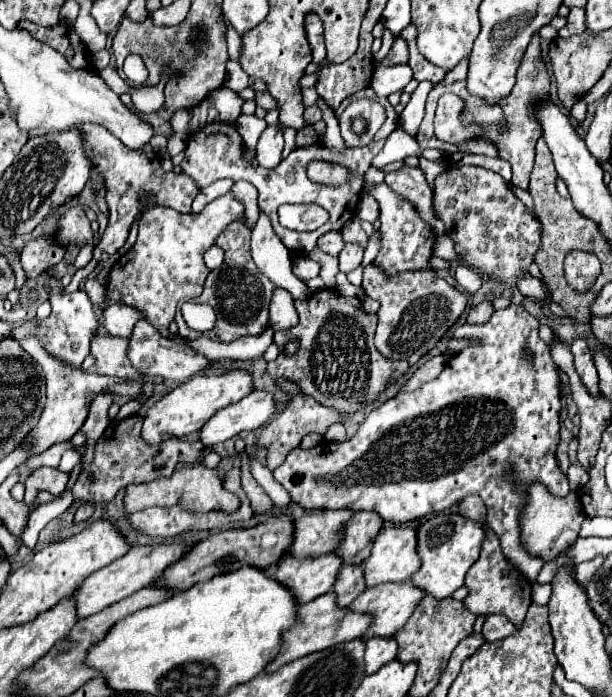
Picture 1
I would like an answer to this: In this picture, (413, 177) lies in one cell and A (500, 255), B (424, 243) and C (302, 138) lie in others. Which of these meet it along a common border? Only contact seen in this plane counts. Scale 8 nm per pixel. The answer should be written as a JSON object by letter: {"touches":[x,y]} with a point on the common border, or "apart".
{"A":{"touches":[435,213]},"B":{"touches":[413,207]},"C":"apart"}

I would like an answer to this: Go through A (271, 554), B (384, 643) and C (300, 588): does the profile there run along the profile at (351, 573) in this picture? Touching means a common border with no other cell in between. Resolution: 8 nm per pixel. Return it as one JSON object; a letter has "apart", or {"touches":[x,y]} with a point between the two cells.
{"A":"apart","B":"apart","C":{"touches":[336,577]}}

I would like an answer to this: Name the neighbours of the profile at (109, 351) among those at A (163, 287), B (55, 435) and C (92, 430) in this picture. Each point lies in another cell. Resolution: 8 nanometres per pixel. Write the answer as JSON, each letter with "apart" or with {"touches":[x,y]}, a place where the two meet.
{"A":"apart","B":{"touches":[118,377]},"C":"apart"}

